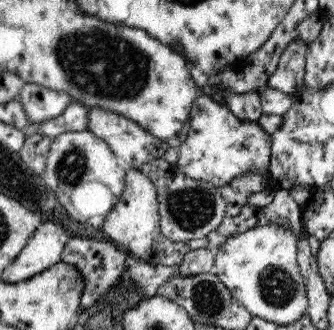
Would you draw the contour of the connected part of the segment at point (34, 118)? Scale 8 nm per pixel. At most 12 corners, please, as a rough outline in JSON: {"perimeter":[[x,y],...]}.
{"perimeter":[[25,82],[19,101],[32,123],[74,102],[64,90]]}

